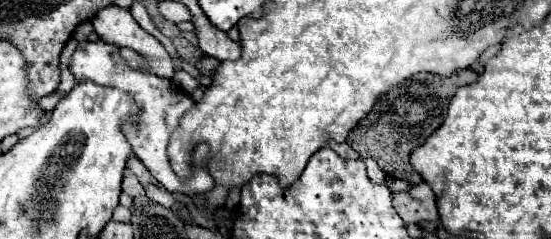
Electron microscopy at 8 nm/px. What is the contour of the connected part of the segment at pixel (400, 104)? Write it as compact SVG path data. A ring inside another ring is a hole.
M465 69L449 79L433 77L433 75L415 75L407 81L403 81L399 87L391 89L383 95L383 99L357 123L355 129L351 129L347 143L359 153L373 157L379 167L385 171L385 175L391 175L395 179L405 179L411 185L421 183L421 175L413 171L409 163L409 155L415 147L423 145L425 139L443 123L443 117L447 113L447 103L457 93L457 87L471 85L477 81L477 73L471 69Z

